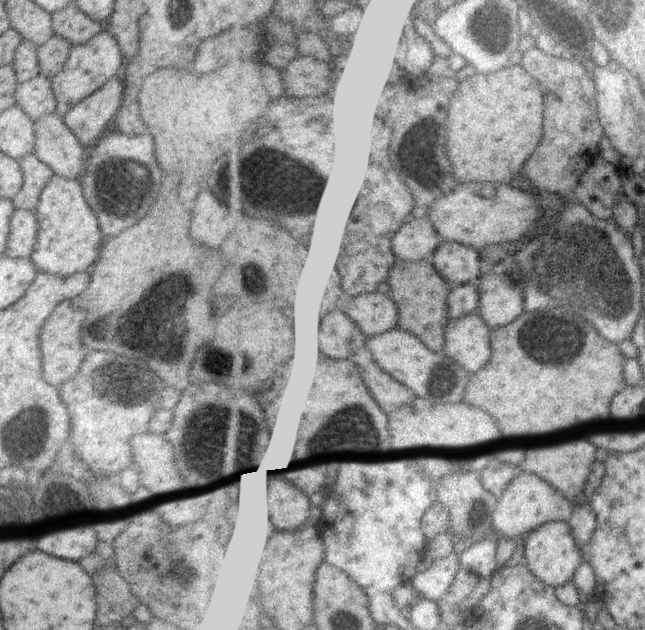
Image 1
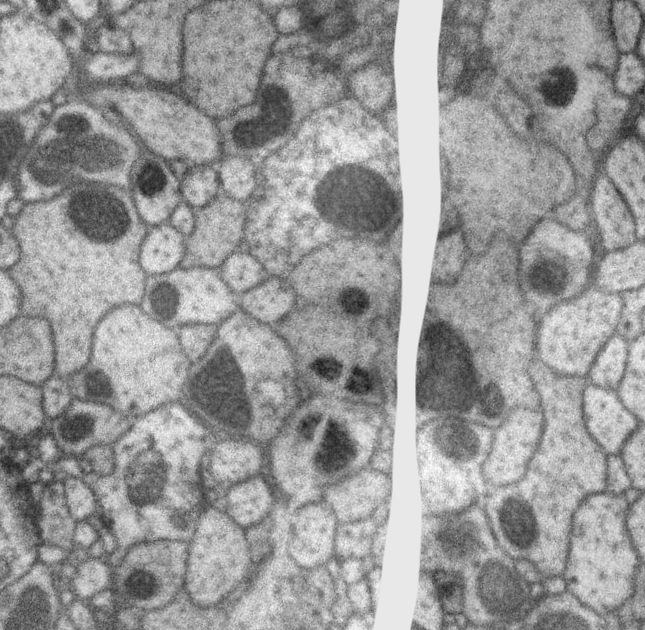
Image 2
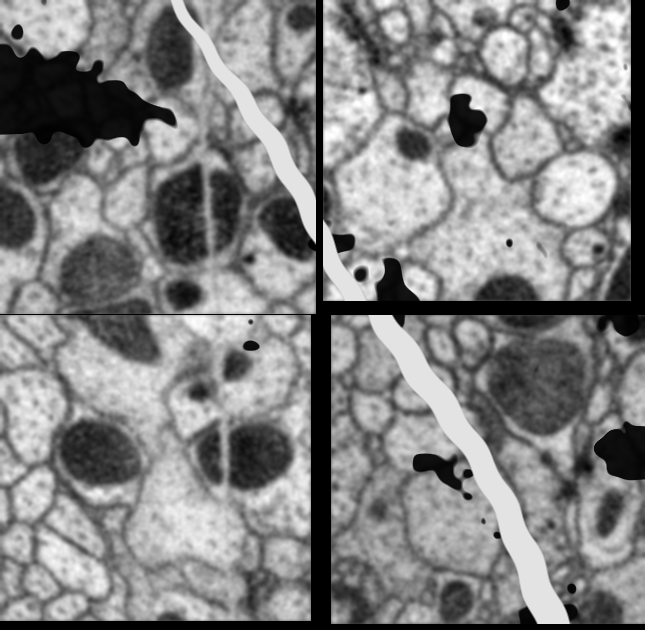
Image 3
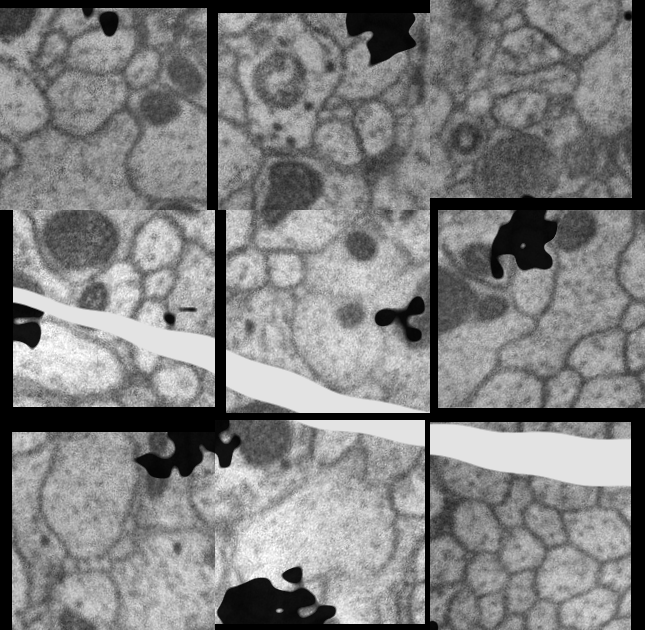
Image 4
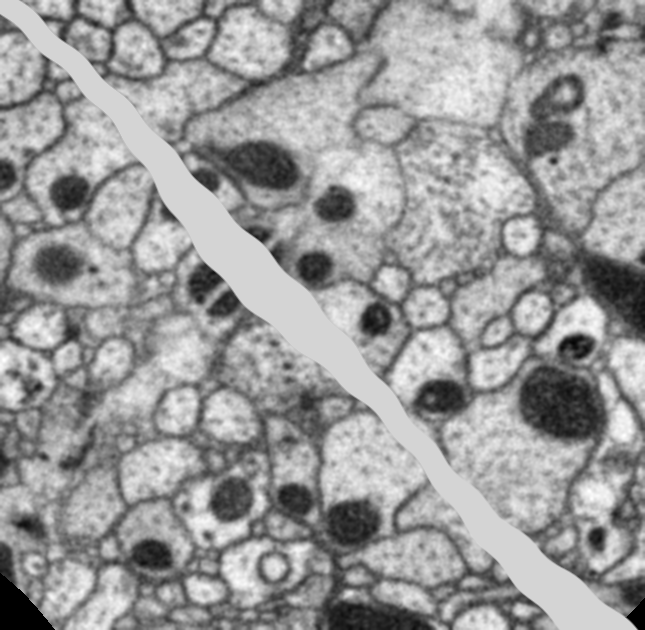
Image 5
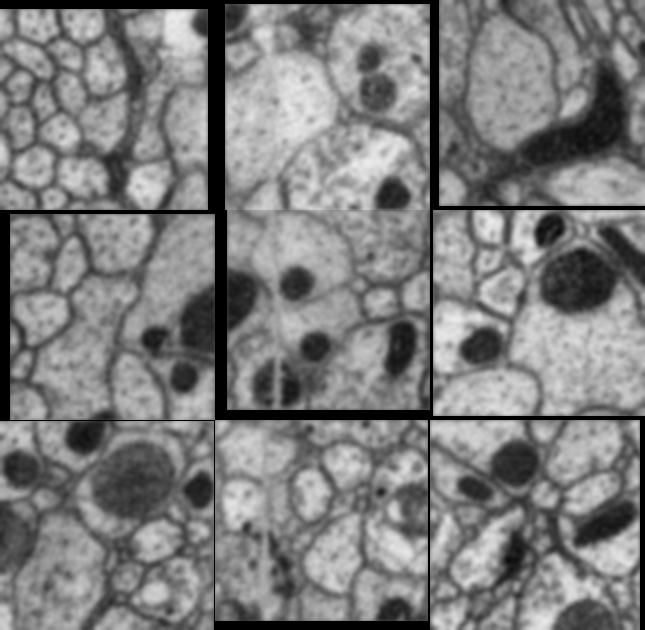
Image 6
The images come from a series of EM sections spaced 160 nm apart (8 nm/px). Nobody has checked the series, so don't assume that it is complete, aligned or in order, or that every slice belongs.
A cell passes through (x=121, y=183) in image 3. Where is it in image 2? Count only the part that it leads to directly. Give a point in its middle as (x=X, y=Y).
(x=355, y=501)

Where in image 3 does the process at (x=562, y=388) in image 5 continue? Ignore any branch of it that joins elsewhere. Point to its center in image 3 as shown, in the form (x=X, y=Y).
(x=497, y=264)

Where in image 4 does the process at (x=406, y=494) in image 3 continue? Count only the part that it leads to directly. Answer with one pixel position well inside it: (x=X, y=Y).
(x=85, y=500)

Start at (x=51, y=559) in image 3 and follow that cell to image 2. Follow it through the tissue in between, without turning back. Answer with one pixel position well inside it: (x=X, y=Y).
(x=634, y=173)

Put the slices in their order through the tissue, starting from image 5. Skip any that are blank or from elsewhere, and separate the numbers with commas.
5, 6, 4, 2, 1, 3

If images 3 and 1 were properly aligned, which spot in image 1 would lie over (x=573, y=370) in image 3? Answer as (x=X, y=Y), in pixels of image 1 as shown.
(x=602, y=281)

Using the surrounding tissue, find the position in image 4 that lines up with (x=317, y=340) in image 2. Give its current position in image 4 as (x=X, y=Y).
(x=349, y=264)

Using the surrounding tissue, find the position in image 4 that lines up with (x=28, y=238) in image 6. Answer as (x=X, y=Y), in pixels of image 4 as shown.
(x=554, y=493)

